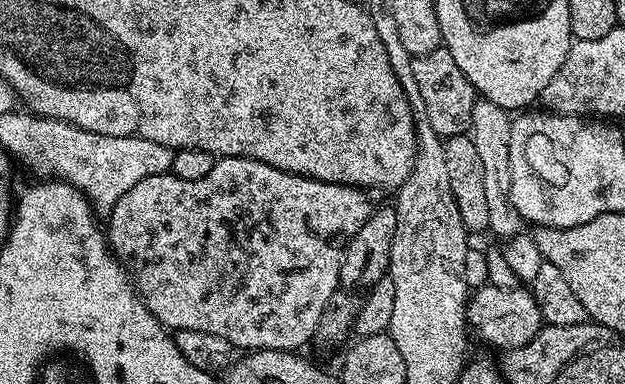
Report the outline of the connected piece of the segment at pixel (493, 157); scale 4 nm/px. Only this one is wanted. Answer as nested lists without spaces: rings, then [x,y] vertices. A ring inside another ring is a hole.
[[[486,100],[476,101],[469,133],[477,152],[481,155],[481,165],[485,183],[485,197],[489,207],[489,230],[499,238],[511,238],[525,226],[523,217],[513,208],[513,168],[509,166],[509,132],[512,115],[497,104]]]

